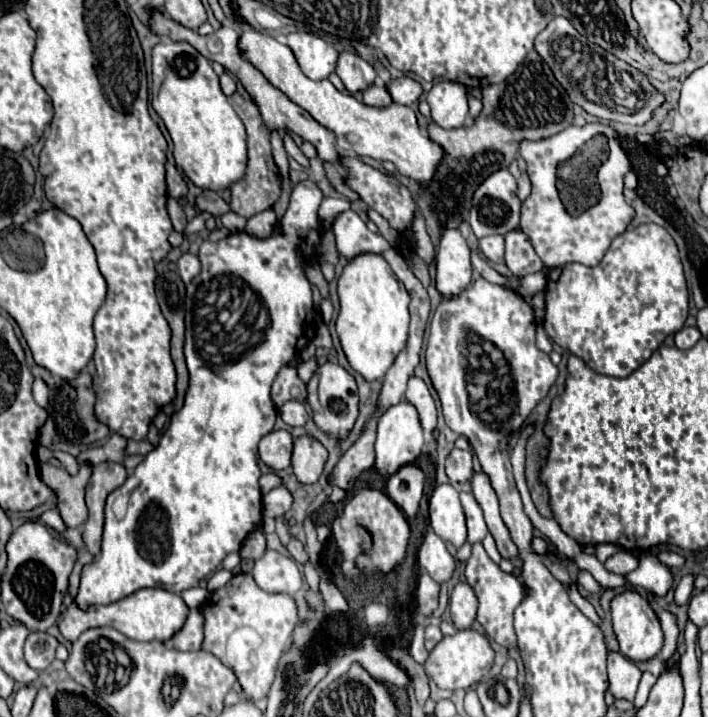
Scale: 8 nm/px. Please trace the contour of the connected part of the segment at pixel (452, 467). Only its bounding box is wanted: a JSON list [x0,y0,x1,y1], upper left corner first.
[445,449,473,485]

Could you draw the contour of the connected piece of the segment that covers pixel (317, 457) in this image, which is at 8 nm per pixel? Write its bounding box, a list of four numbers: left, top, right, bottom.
[291,435,327,485]

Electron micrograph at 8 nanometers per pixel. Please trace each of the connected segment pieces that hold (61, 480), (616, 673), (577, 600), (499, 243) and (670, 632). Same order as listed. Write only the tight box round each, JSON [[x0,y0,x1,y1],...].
[[39,463,91,527],[607,653,641,701],[569,585,601,625],[479,235,503,263],[657,611,677,661]]

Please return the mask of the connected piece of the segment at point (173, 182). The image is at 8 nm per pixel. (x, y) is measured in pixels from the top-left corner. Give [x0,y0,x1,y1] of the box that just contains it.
[167,161,187,199]

